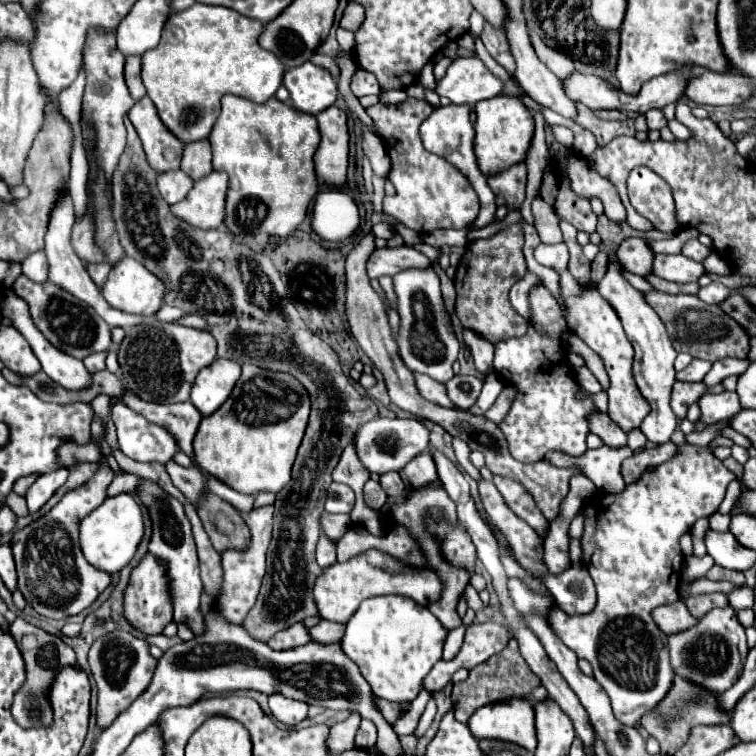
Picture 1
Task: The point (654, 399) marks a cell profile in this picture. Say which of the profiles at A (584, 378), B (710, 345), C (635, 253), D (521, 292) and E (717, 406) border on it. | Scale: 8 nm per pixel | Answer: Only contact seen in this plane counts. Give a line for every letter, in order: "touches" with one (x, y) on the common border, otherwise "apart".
A: apart
B: touches (661, 321)
C: touches (618, 258)
D: apart
E: apart

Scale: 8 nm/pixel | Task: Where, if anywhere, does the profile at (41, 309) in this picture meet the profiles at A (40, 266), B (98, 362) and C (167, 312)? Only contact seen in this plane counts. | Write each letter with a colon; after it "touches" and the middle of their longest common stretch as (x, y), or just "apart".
A: touches (32, 279)
B: touches (94, 352)
C: apart

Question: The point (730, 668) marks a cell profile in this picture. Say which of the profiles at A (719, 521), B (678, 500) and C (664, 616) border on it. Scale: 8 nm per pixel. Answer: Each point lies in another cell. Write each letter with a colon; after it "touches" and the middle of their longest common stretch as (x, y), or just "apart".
A: apart
B: touches (669, 654)
C: touches (684, 630)

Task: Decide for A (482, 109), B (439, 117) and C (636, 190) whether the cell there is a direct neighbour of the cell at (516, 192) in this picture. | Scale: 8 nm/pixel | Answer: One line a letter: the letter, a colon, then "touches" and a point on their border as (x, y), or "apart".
A: touches (506, 169)
B: touches (489, 187)
C: apart

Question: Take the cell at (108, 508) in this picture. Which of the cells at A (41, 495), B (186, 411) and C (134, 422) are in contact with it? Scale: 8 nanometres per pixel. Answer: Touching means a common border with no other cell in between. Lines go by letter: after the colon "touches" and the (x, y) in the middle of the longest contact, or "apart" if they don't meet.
A: apart
B: apart
C: apart

